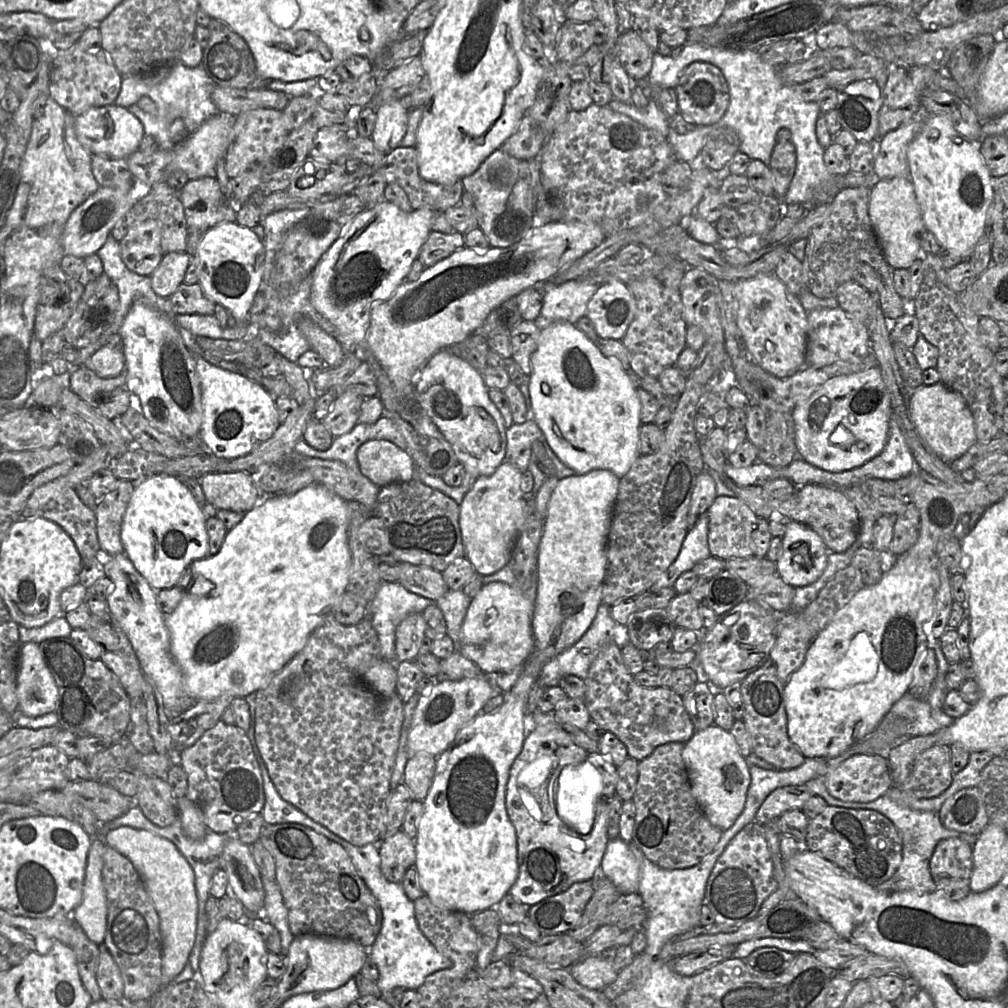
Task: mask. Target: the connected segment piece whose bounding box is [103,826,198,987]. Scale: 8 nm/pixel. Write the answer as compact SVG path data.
M121 826L110 830L103 838L103 841L106 845L111 846L126 856L139 873L146 891L159 916L159 927L162 943L162 987L170 983L174 983L174 978L181 973L184 966L188 963L189 955L195 941L198 902L195 889L194 871L173 842L143 829Z

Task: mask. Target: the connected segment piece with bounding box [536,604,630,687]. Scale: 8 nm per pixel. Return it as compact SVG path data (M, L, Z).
M600 604L596 615L583 636L571 647L563 651L561 654L547 663L541 670L537 683L543 687L551 687L559 685L560 679L565 675L575 675L585 680L592 662L599 655L601 650L610 642L622 649L628 642L628 636L625 625L618 624L610 614L610 607L605 604Z

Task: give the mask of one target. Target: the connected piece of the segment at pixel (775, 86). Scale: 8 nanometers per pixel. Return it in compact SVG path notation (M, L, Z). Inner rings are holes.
M687 42L681 54L672 58L654 53L652 68L647 76L650 87L675 88L684 69L693 62L708 62L718 67L729 86L730 102L724 116L715 124L696 126L692 131L680 135L670 131L669 118L651 97L644 108L637 108L634 104L613 99L609 107L624 114L648 129L668 136L677 159L692 162L701 152L710 133L721 127L733 128L740 138L740 151L751 160L760 160L770 165L771 154L777 143L776 135L780 128L787 128L791 132L791 142L796 150L796 170L787 193L782 200L783 206L792 203L810 203L815 188L829 186L834 177L823 160L824 150L816 137L816 121L822 112L817 102L805 101L799 93L799 84L787 84L778 74L780 67L773 66L761 59L755 50L731 51L707 46L695 42Z

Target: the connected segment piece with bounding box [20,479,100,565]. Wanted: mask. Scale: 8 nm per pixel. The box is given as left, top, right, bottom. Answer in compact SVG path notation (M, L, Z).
M58 479L36 488L27 499L20 513L23 518L42 517L61 526L74 541L81 556L81 565L86 559L96 556L100 550L94 511L82 502L74 488L66 483L59 483Z

